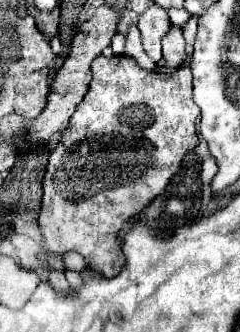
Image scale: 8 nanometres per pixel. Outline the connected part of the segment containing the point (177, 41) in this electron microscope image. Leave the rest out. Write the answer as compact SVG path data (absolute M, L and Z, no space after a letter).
M173 27L163 39L163 65L167 69L179 69L185 61L185 41L179 27Z

